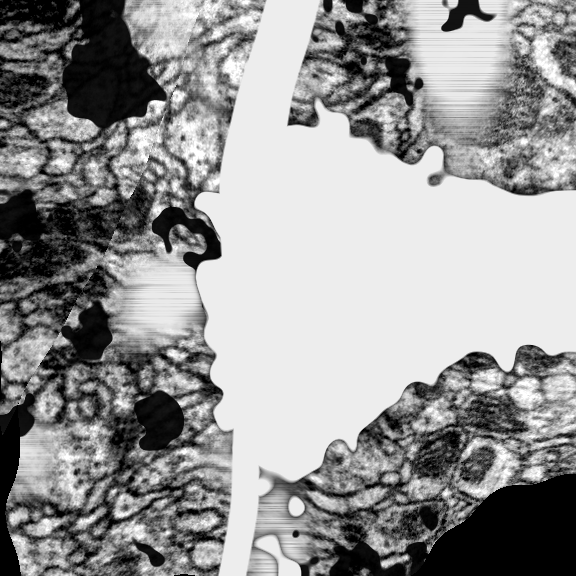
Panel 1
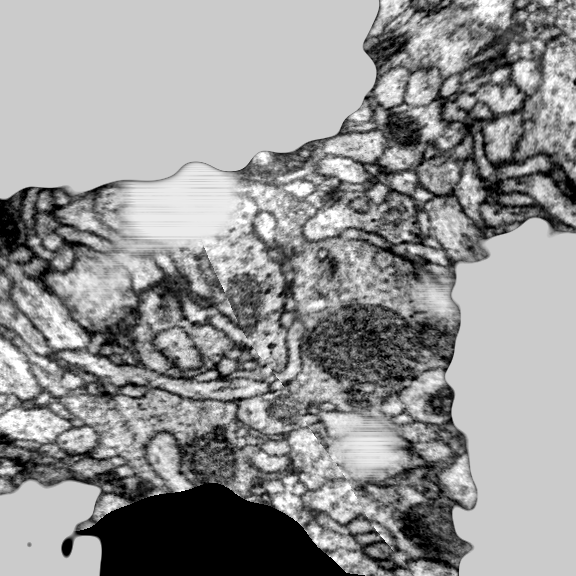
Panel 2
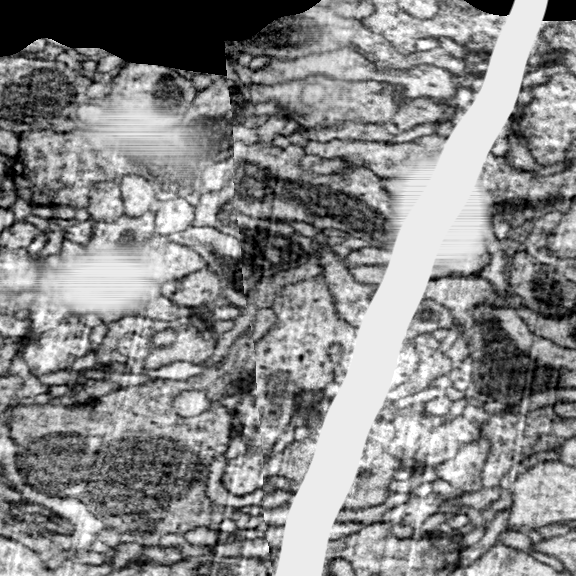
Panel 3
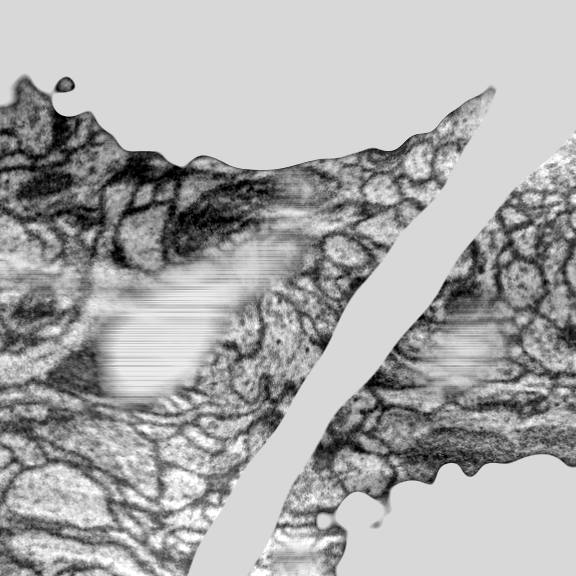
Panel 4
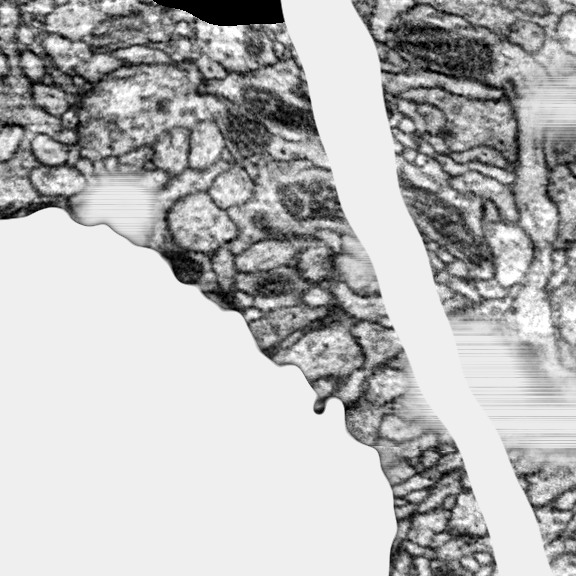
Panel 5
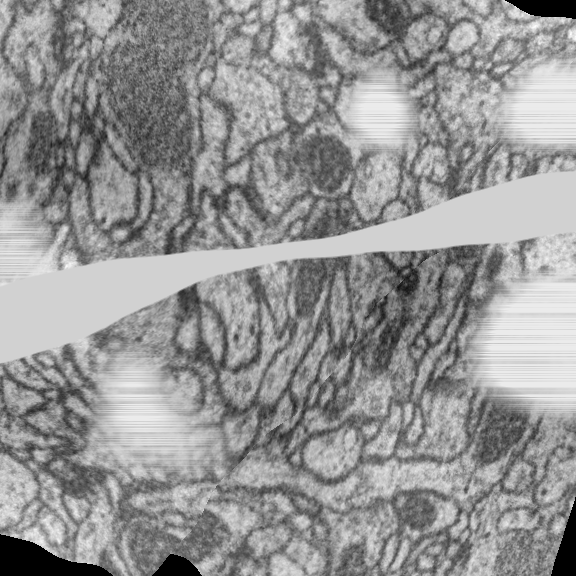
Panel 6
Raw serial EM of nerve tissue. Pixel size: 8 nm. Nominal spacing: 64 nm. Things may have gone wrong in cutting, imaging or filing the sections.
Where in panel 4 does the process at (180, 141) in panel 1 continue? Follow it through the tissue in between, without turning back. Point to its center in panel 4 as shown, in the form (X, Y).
(176, 453)

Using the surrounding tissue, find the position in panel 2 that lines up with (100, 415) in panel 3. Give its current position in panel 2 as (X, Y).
(409, 288)

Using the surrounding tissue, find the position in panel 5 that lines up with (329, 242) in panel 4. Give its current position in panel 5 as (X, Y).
(268, 253)

